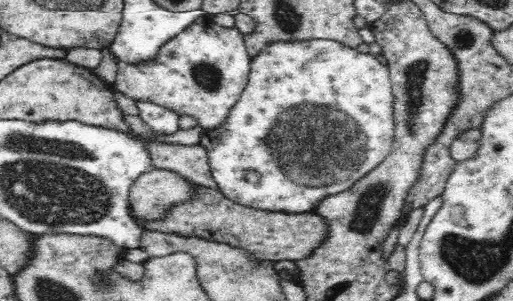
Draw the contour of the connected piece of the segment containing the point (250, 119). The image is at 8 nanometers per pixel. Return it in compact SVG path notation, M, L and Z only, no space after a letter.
M313 39L306 41L276 42L268 44L250 62L248 84L239 100L229 110L227 120L215 130L207 130L202 134L199 144L206 148L209 166L217 188L227 199L246 207L263 211L309 213L316 208L317 203L326 196L339 194L349 190L360 178L377 168L389 154L394 139L395 123L393 118L392 82L387 65L382 58L361 53L333 40Z

